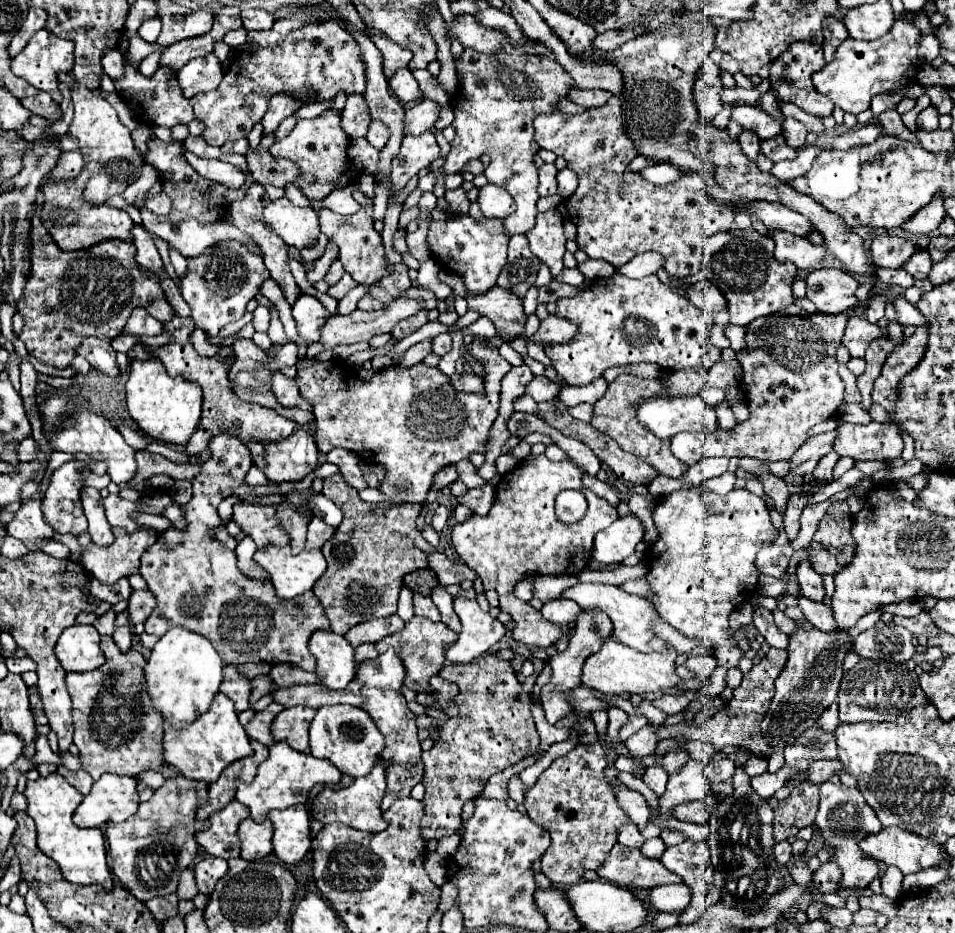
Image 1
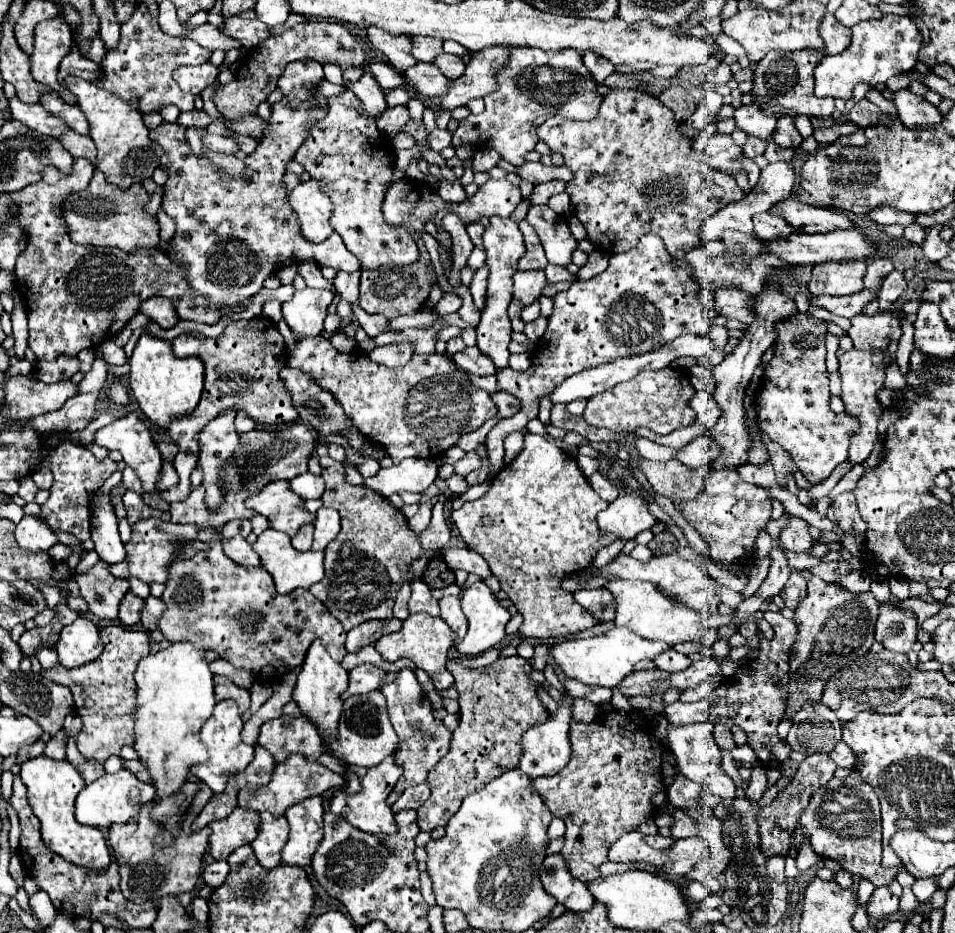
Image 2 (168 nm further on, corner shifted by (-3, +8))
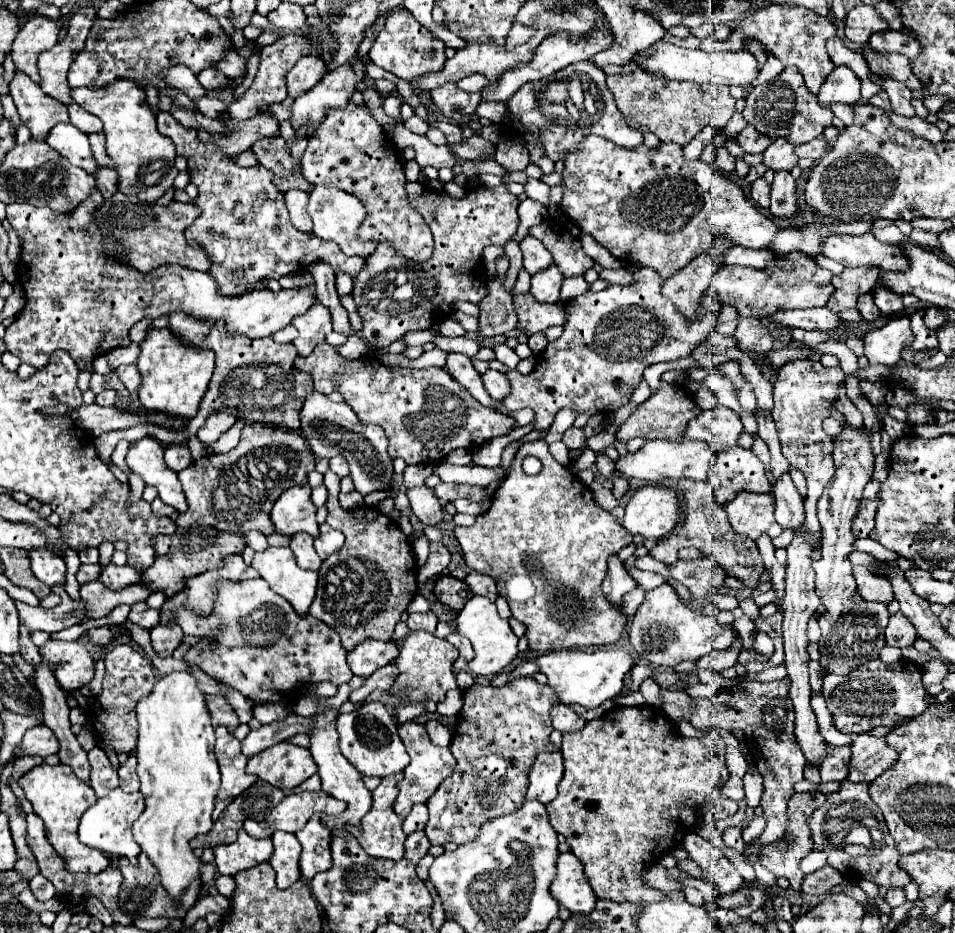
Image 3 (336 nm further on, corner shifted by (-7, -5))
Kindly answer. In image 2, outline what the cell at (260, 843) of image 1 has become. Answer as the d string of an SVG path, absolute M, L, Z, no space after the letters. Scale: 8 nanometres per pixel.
M264 811L262 815L262 827L260 827L260 835L256 837L256 841L252 843L258 861L272 869L278 863L282 863L282 847L288 841L288 821L286 817L274 817L268 811Z

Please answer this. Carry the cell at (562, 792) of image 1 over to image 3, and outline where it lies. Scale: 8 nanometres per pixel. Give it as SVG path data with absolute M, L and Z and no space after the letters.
M634 706L614 708L604 716L588 722L574 734L562 738L564 754L564 778L558 784L558 796L546 804L552 828L566 838L574 856L584 866L594 894L600 900L622 902L658 902L664 894L648 888L640 872L664 852L682 846L682 838L688 832L696 832L702 822L702 802L714 789L723 787L728 780L725 754L726 744L716 730L710 730L700 738L684 738L678 734L672 720L664 716L660 708Z

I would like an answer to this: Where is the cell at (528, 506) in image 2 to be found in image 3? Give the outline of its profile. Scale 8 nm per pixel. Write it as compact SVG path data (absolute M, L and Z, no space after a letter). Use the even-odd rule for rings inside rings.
M544 440L522 444L518 448L512 468L492 496L490 510L476 516L476 522L470 528L456 526L454 536L462 548L466 564L496 580L498 592L508 600L512 616L526 626L530 650L552 652L558 648L602 646L614 644L620 638L626 618L620 608L608 604L600 592L600 584L608 572L608 558L626 548L632 542L632 534L628 534L610 512L596 504L592 490L584 486L570 468L554 460ZM526 456L538 456L542 462L542 470L536 476L524 474L522 460ZM516 574L522 576L522 596L512 596L514 592L506 588L506 582Z

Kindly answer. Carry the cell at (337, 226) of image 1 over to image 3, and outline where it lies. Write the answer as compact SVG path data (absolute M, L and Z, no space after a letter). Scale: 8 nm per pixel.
M350 102L342 110L328 112L302 156L302 176L314 186L322 184L340 188L364 204L366 218L360 224L358 240L376 244L388 242L398 256L418 264L430 260L434 248L432 232L408 204L404 192L406 178L398 148L366 108Z

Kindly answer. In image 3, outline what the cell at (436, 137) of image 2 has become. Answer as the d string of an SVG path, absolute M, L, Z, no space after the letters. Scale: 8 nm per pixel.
M470 136L470 138L464 138L460 144L448 144L448 146L450 146L450 152L460 160L474 160L478 156L494 152L494 144L480 136Z

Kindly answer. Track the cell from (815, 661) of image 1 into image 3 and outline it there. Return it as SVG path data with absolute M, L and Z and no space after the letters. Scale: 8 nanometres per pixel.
M848 420L842 422L842 432L834 438L834 464L836 472L834 478L824 488L818 500L818 518L822 526L822 548L820 560L812 564L816 572L816 594L824 606L824 612L818 614L818 624L822 630L820 638L820 668L822 674L826 672L852 672L860 664L868 660L876 660L884 642L884 628L888 626L888 608L884 602L868 602L860 596L852 568L848 562L848 552L852 552L854 536L850 532L850 522L858 512L858 504L862 498L862 490L868 484L872 470L874 470L874 454L870 450L872 430L866 426L852 426Z

